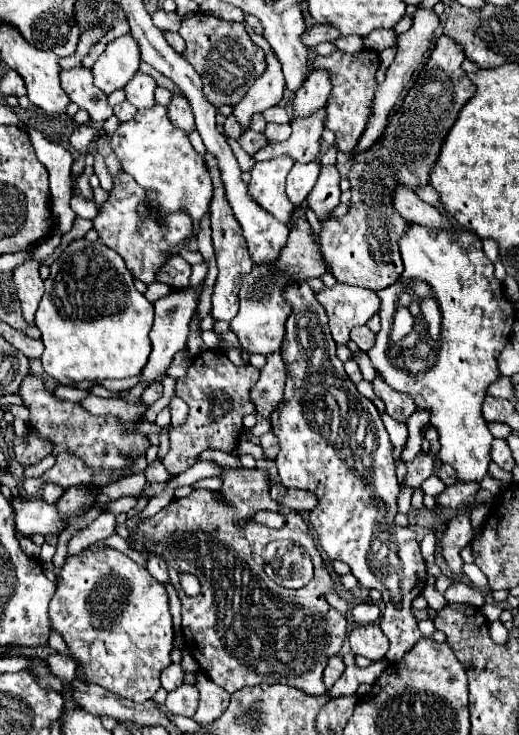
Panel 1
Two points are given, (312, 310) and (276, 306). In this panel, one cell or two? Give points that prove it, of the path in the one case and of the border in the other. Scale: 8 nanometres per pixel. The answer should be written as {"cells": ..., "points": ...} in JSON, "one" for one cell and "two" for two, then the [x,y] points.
{"cells":"two","points":[[279,350],[285,335],[286,321],[291,315],[291,305],[283,298],[283,292],[291,284],[307,282]]}

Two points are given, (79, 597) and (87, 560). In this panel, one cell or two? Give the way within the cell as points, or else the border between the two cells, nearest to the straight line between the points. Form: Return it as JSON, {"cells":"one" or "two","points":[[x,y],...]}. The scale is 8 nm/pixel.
{"cells":"one","points":[[86,591],[91,584]]}

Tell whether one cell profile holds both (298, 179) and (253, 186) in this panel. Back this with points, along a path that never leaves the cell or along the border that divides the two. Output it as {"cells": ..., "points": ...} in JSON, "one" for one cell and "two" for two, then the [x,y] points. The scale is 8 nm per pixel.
{"cells":"two","points":[[293,162],[292,170],[289,172],[289,175],[287,176],[286,193],[288,194],[290,201],[296,205]]}

